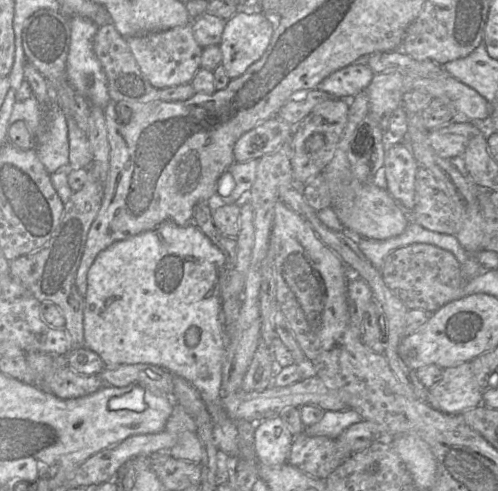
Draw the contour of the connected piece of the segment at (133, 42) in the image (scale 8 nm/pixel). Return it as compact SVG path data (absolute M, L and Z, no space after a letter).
M191 24L136 35L126 39L141 72L150 84L156 88L189 84L201 68L203 48L196 42Z

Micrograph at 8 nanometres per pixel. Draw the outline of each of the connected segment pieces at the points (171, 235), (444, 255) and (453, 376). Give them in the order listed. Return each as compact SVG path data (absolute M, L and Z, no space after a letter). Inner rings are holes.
M164 221L156 228L144 231L121 241L117 241L100 252L95 258L87 274L87 290L84 297L83 327L84 347L98 354L106 368L117 368L129 364L151 364L159 366L174 376L180 376L189 381L199 392L213 423L213 440L218 451L228 457L238 455L238 430L236 422L226 413L222 405L222 368L226 348L226 331L221 315L221 276L225 265L225 256L200 229L190 223L179 226L172 221Z
M426 243L411 244L392 251L379 271L385 285L408 309L421 309L428 313L456 299L464 285L461 266L455 256Z
M464 362L442 370L439 380L430 388L429 405L446 414L461 414L462 412L482 405L482 391L478 388L470 362Z

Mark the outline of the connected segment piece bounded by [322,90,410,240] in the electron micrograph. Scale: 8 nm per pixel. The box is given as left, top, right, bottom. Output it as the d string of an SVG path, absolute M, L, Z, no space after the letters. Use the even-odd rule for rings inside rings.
M362 91L349 100L348 120L331 160L322 171L328 184L332 205L337 217L345 229L362 238L385 240L403 233L410 218L408 213L399 205L393 196L385 189L373 182L366 182L361 186L351 188L352 176L347 158L349 135L357 125L370 113L367 91ZM335 154L335 155L334 155Z

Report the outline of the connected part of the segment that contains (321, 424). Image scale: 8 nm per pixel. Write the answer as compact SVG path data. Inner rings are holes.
M353 409L325 411L319 422L305 428L305 433L309 436L326 436L337 439L349 426L362 420L362 416Z

